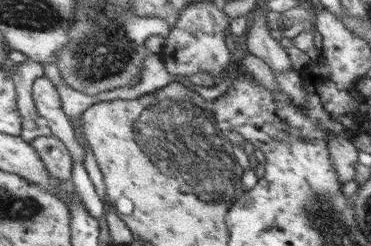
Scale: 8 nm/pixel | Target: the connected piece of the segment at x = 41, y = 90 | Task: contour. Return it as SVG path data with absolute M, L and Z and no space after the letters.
M46 75L34 79L32 96L40 120L51 128L53 137L68 147L74 161L83 162L84 145L76 140L76 133L74 133L71 122L63 111L61 96L55 84Z

